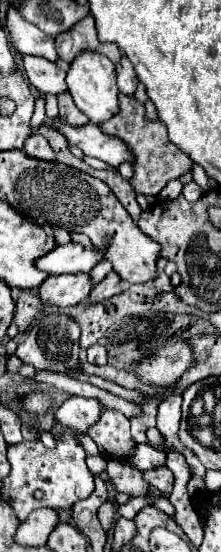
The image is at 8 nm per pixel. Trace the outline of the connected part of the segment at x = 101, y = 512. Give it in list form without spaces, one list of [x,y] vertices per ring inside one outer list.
[[[113,500],[105,501],[97,511],[98,519],[108,535],[111,533],[116,512],[117,504]]]

